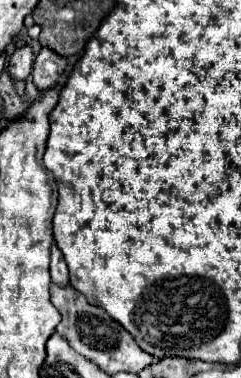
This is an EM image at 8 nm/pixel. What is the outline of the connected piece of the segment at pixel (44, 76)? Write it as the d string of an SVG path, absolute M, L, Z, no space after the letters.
M41 48L39 56L33 62L31 78L33 78L33 84L39 90L47 90L47 88L53 88L53 86L59 84L65 70L67 70L67 60L65 58L57 56L49 48Z

